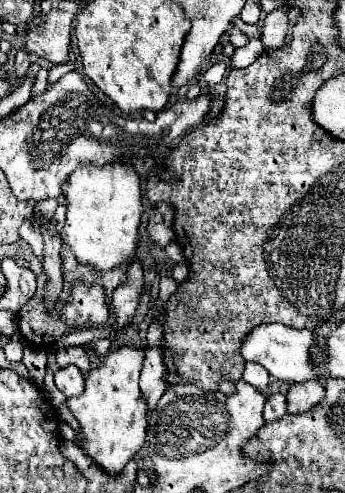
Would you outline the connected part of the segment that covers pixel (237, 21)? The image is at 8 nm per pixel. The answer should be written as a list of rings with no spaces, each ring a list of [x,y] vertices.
[[[239,17],[234,18],[233,23],[250,38],[259,39],[262,35],[262,32],[257,25],[246,24]]]

